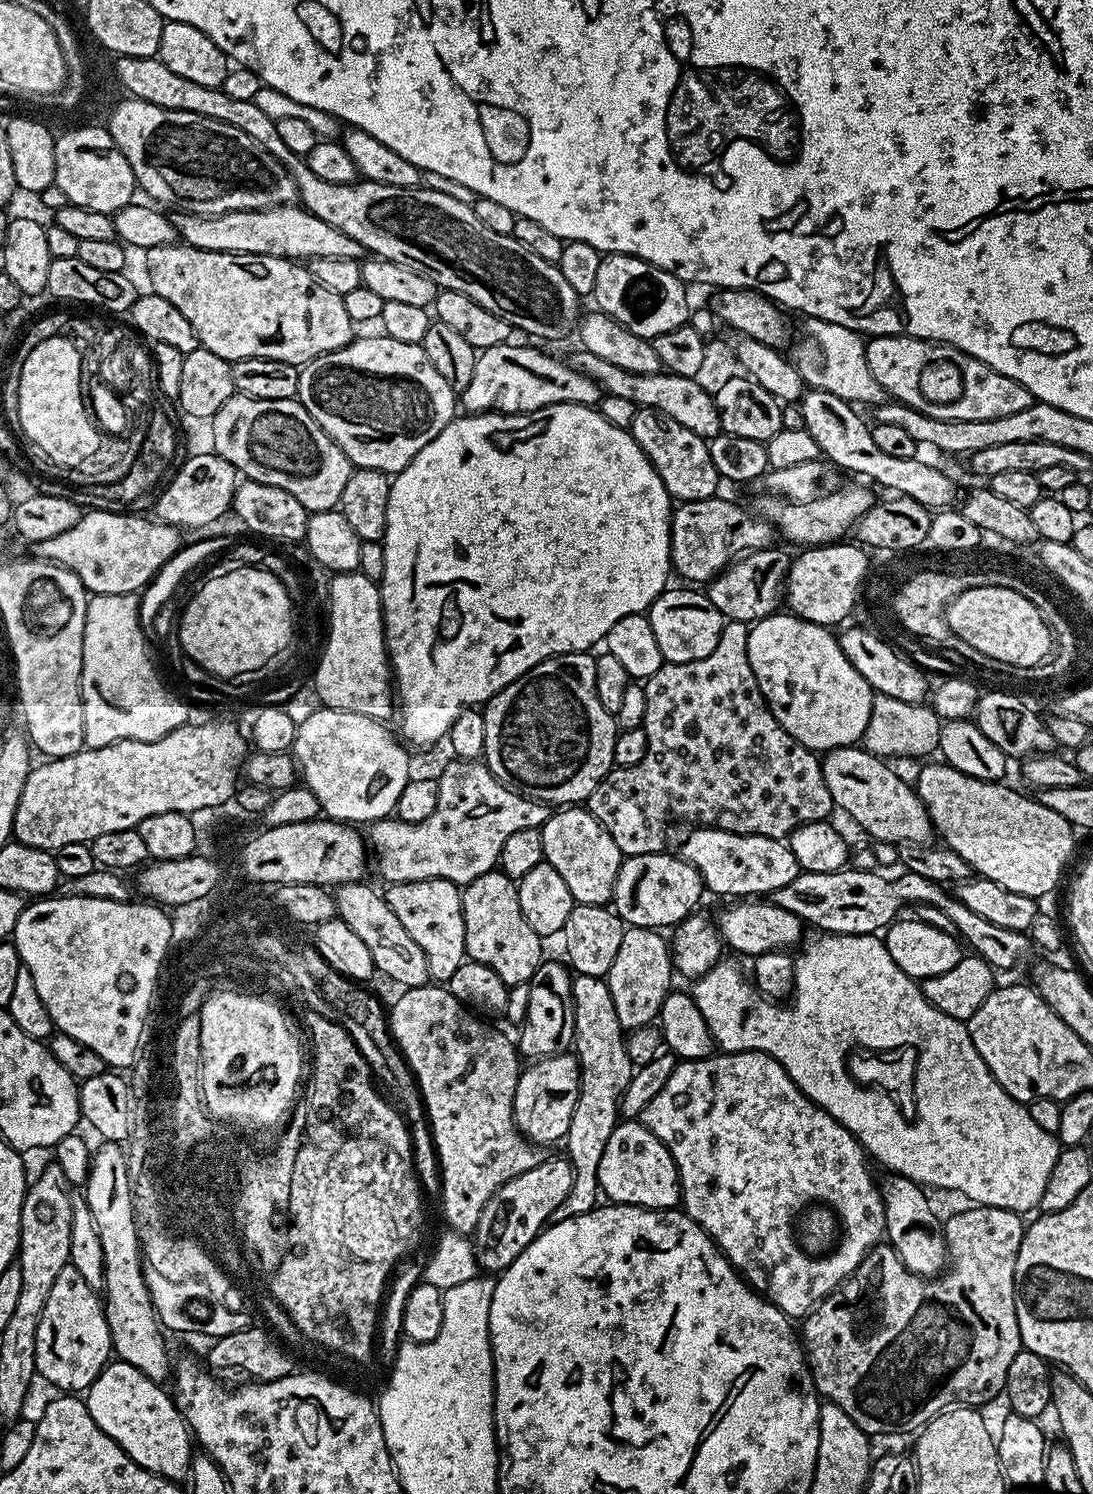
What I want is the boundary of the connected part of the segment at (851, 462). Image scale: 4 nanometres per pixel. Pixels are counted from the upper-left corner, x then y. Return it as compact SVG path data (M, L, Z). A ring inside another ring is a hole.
M812 388L805 391L798 403L802 410L804 429L810 438L814 438L814 442L818 442L825 461L831 462L837 469L857 472L858 475L865 476L860 477L865 481L873 480L868 482L889 488L892 491L889 493L909 496L929 510L944 510L951 505L948 503L956 496L951 478L942 469L927 464L923 458L893 458L892 455L885 454L874 443L869 421L864 421L849 401L823 392L820 388Z

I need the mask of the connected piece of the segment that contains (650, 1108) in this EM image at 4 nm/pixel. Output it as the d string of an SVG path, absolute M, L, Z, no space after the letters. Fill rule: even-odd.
M724 1052L723 1054L707 1056L705 1060L680 1060L679 1063L677 1063L675 1070L670 1074L670 1078L666 1078L666 1086L662 1086L662 1090L658 1090L658 1094L654 1094L654 1098L643 1105L642 1112L644 1112L644 1116L642 1115L643 1124L645 1124L662 1143L664 1143L666 1150L670 1150L670 1154L674 1158L676 1169L680 1175L680 1199L682 1201L683 1211L687 1212L689 1218L691 1218L704 1233L712 1238L712 1241L715 1242L717 1248L723 1252L725 1258L732 1263L733 1268L740 1273L741 1277L743 1277L755 1291L759 1292L764 1299L774 1305L775 1308L781 1308L781 1310L784 1311L785 1316L789 1318L803 1318L807 1316L820 1301L825 1300L830 1293L836 1291L843 1280L848 1279L848 1277L852 1275L853 1270L863 1262L864 1255L867 1254L872 1247L881 1243L882 1237L885 1235L884 1197L878 1184L875 1184L875 1182L872 1181L872 1172L868 1169L870 1160L864 1151L864 1145L852 1135L850 1130L846 1130L842 1127L825 1108L821 1108L819 1104L815 1104L808 1096L804 1096L795 1080L790 1078L790 1074L787 1070L785 1070L770 1054L766 1054L765 1052Z

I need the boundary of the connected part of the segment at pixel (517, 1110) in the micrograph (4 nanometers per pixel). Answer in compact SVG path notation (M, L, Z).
M575 1055L546 1056L529 1063L521 1071L514 1090L514 1118L516 1129L537 1146L563 1141L570 1130L570 1118L574 1118L574 1106L580 1089L580 1064Z

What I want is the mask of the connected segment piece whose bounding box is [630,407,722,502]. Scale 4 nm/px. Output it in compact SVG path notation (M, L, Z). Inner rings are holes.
M637 407L630 431L638 446L642 446L646 458L650 458L658 478L662 478L673 501L706 501L717 495L716 487L721 487L722 481L718 470L714 470L714 462L710 462L710 450L705 437L694 434L694 430L686 430L686 426L682 426L682 422L674 422L670 414L642 407Z

